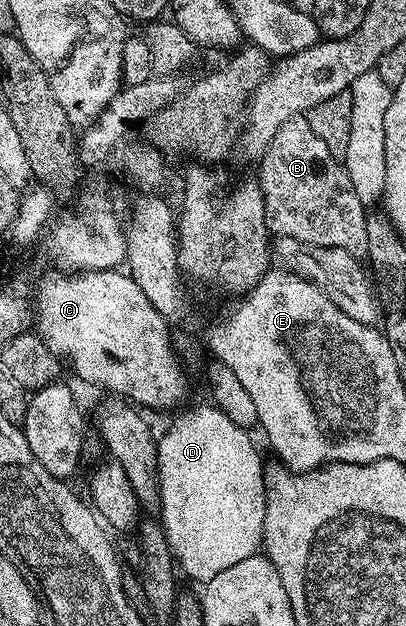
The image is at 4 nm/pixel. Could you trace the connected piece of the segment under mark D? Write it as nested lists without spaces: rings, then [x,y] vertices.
[[[215,405],[200,406],[189,418],[180,418],[157,441],[157,478],[160,486],[159,521],[172,549],[172,557],[188,578],[206,584],[233,564],[251,558],[261,549],[266,520],[264,467],[260,454],[245,427],[234,424]]]

